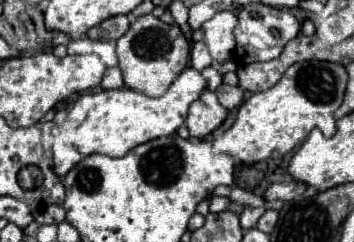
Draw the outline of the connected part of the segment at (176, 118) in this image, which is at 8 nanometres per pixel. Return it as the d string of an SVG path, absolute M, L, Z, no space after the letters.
M187 67L171 83L167 93L157 99L147 97L145 93L129 87L85 93L77 99L73 109L69 110L67 119L61 125L59 137L75 145L81 151L81 155L103 153L111 157L123 157L129 149L141 143L177 133L177 129L187 121L189 105L197 101L201 97L201 91L205 89L207 89L207 79L201 75L201 71Z

